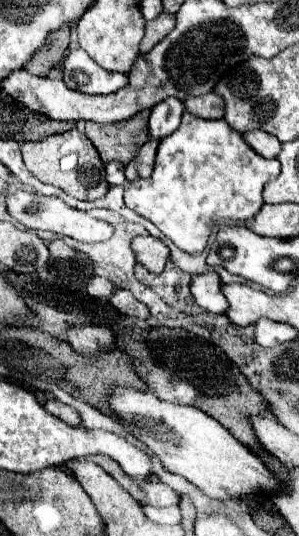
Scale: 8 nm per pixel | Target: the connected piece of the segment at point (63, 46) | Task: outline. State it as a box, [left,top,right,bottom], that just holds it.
[24,25,70,77]

